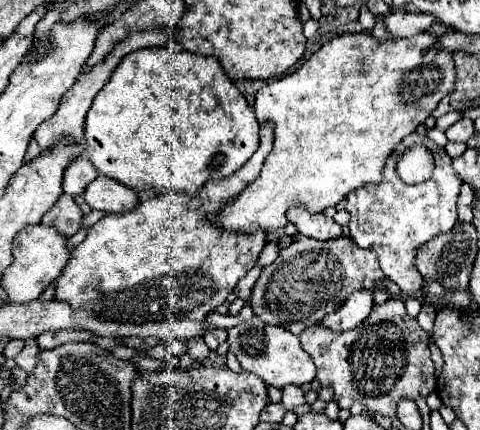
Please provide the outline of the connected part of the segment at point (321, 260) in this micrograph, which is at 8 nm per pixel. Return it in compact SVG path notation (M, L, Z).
M296 235L296 241L282 249L274 263L262 267L248 303L264 323L300 335L306 327L320 323L324 315L336 311L354 289L372 289L372 283L378 279L384 279L384 273L372 251L348 243L344 237L336 241L314 241Z

